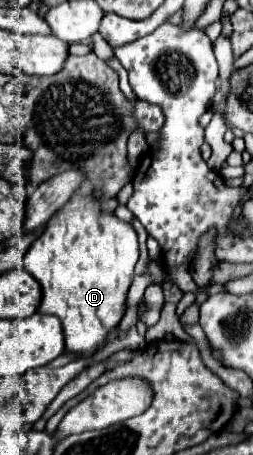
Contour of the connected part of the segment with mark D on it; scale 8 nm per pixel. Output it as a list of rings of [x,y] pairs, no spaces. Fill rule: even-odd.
[[[73,195],[73,199],[55,213],[45,229],[45,235],[25,253],[25,271],[33,275],[43,291],[39,313],[57,315],[65,329],[65,351],[91,357],[105,341],[107,335],[121,323],[127,311],[127,291],[133,281],[133,269],[139,259],[139,245],[135,229],[111,213],[101,213],[99,201],[93,203],[89,195]]]

